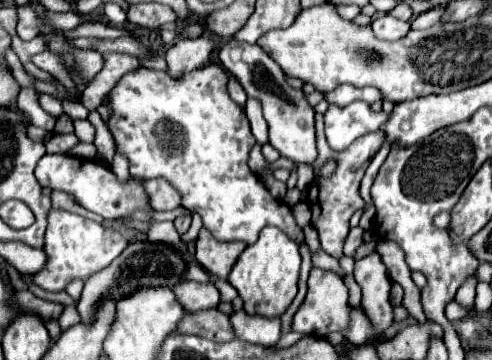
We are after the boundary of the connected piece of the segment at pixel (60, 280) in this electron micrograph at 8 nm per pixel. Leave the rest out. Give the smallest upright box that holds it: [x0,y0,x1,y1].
[20,208,128,292]

